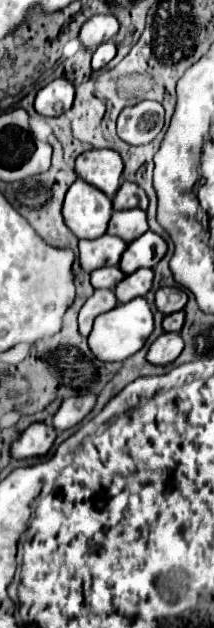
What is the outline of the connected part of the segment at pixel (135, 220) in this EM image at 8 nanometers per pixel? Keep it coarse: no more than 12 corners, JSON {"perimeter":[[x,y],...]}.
{"perimeter":[[140,208],[114,212],[108,234],[124,242],[148,230],[146,212]]}

